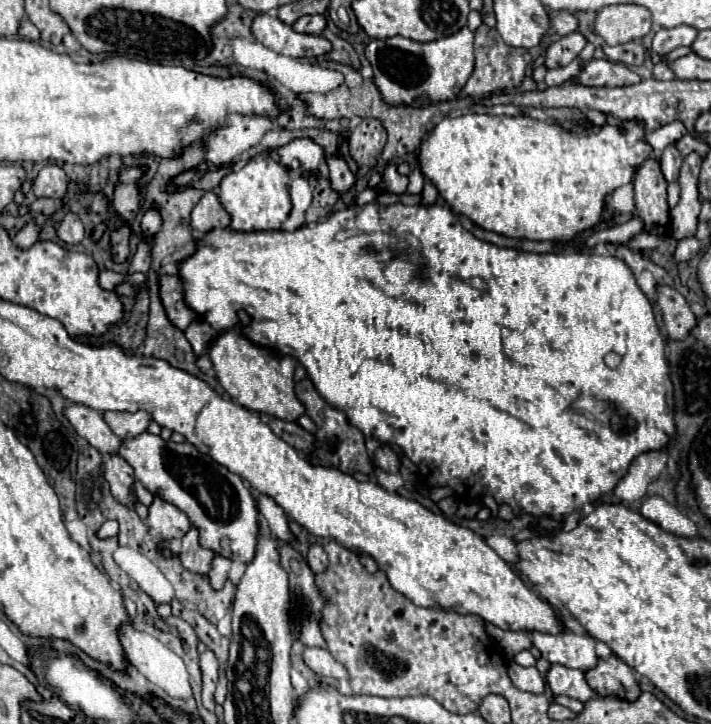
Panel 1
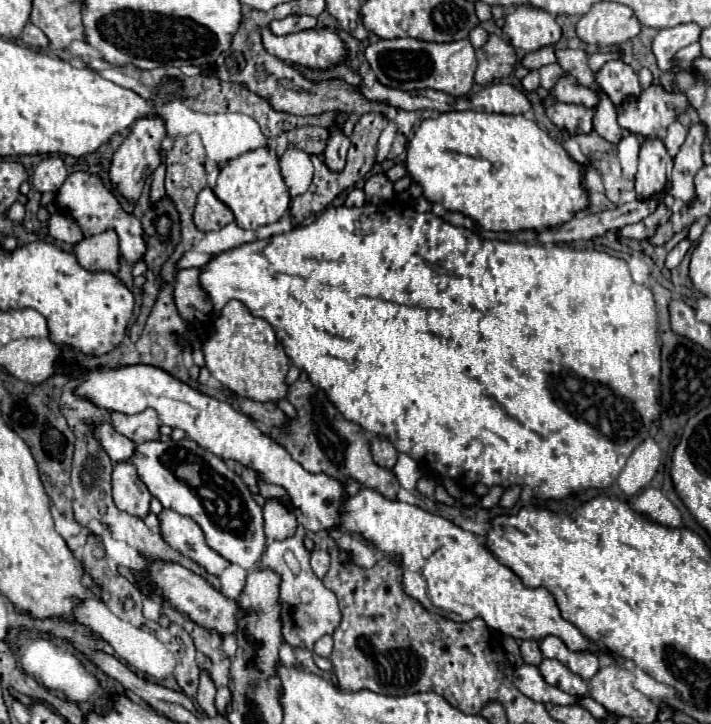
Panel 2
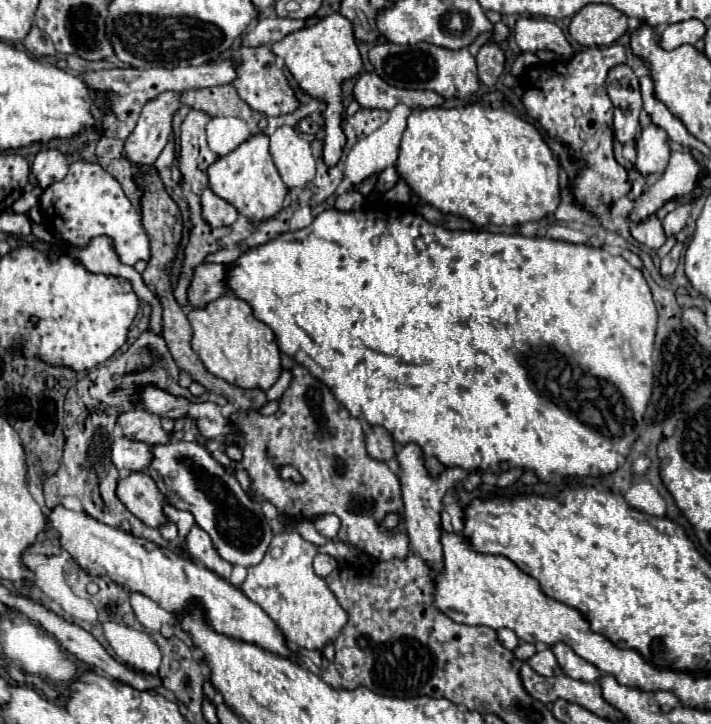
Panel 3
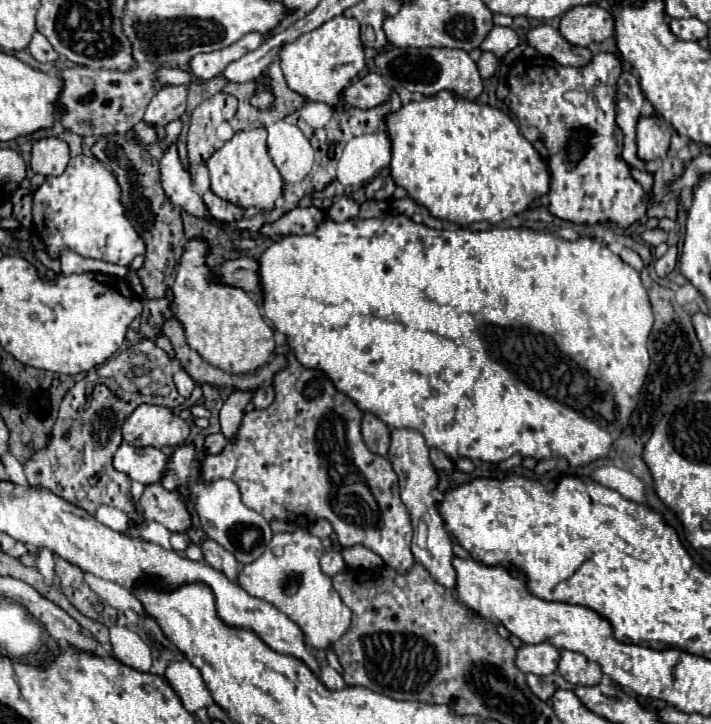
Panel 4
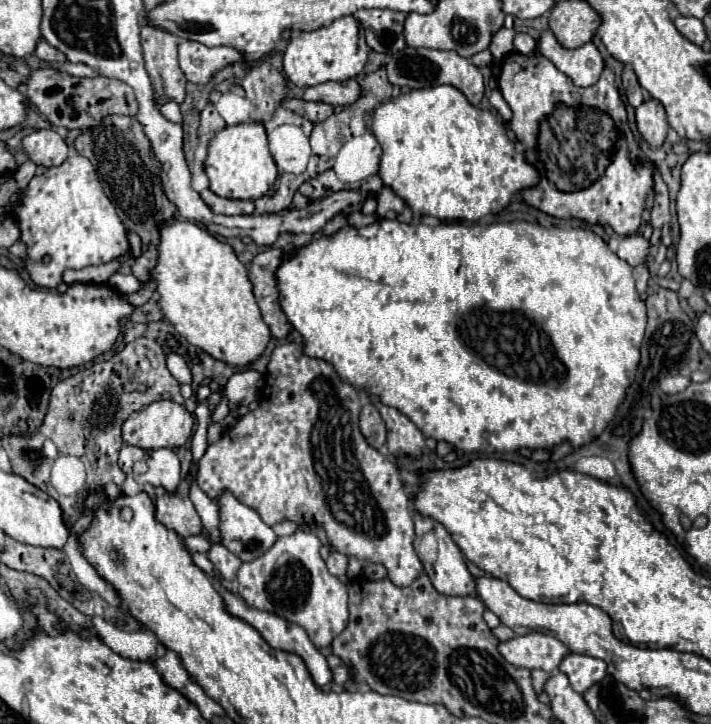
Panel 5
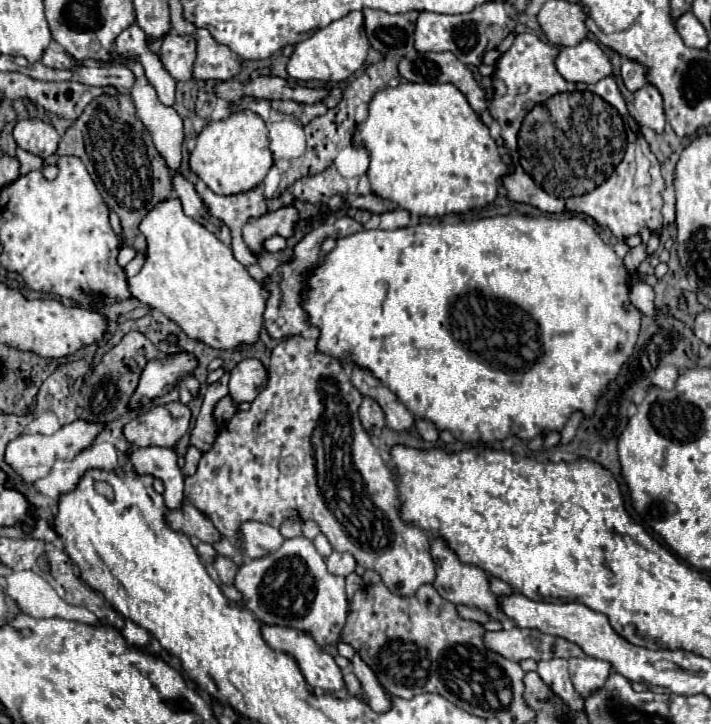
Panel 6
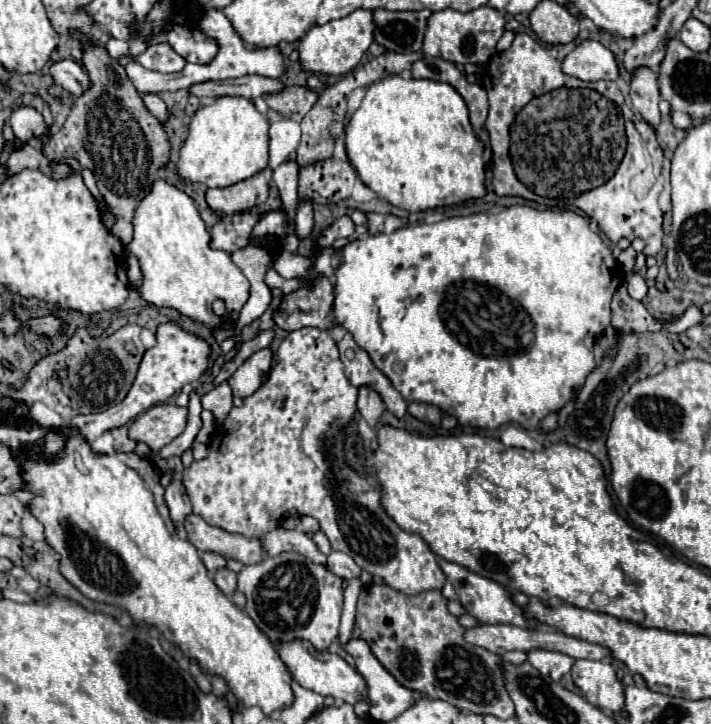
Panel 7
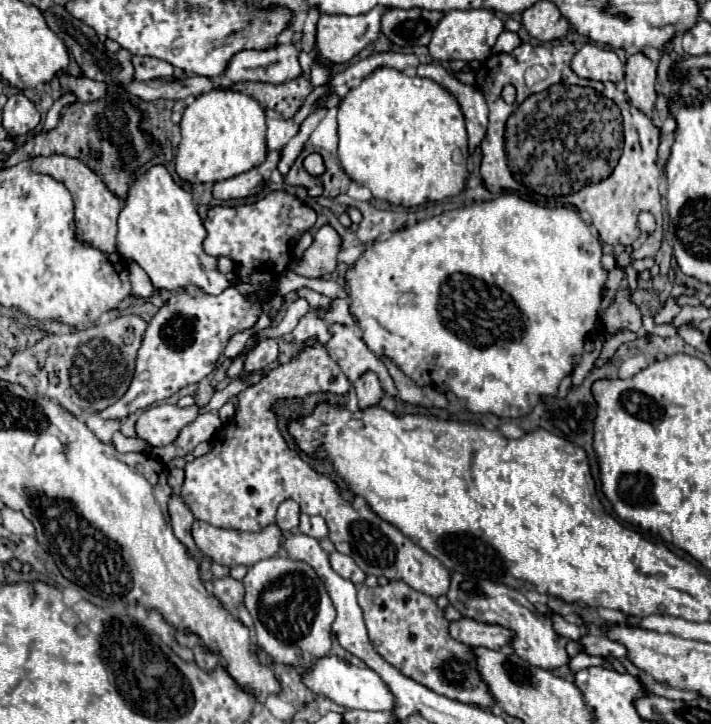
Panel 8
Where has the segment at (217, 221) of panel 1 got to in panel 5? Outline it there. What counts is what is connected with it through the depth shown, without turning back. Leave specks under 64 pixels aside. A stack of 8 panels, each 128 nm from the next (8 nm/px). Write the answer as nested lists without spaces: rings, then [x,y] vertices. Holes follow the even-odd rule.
[[[204,190],[204,192],[200,192],[200,196],[210,206],[210,210],[216,214],[226,214],[226,216],[254,214],[254,202],[252,200],[228,200],[228,198],[216,196],[212,190]]]

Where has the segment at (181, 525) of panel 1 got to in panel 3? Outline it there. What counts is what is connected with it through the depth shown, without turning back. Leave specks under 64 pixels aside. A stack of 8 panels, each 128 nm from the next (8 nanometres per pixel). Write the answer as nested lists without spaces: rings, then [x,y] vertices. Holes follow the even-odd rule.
[[[192,526],[190,532],[184,536],[182,540],[182,550],[186,550],[194,560],[202,562],[208,570],[212,572],[220,572],[220,578],[228,578],[232,564],[226,562],[224,558],[220,558],[220,554],[214,550],[210,536],[200,528],[200,526]]]

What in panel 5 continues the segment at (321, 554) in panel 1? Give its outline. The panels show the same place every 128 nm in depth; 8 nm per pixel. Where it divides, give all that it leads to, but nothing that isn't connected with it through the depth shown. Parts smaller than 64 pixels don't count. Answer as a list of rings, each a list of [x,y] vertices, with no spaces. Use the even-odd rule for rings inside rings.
[[[330,552],[330,556],[326,558],[326,566],[328,566],[328,572],[332,576],[344,578],[346,566],[348,566],[348,558],[344,554],[340,554],[340,552]]]

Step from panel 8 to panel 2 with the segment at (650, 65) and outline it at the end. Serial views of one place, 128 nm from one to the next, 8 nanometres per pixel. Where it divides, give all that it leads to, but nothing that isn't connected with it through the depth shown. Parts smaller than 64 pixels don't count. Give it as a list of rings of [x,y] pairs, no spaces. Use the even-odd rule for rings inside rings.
[[[646,138],[636,172],[636,198],[652,198],[652,194],[664,190],[668,160],[670,156],[660,138]]]

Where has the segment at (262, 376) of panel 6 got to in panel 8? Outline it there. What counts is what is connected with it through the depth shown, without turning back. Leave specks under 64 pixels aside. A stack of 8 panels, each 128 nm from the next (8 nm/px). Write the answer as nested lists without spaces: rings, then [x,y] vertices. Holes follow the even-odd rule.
[[[268,338],[268,340],[262,340],[254,350],[248,352],[246,360],[244,360],[244,370],[240,374],[242,380],[250,378],[254,372],[260,372],[264,370],[268,364],[272,364],[278,356],[278,344],[276,340]]]

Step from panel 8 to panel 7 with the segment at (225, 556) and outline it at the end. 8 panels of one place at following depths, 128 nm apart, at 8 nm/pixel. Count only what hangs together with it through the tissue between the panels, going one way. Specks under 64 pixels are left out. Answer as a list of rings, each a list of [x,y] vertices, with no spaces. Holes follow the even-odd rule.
[[[188,514],[188,518],[184,520],[184,528],[188,540],[202,552],[218,552],[222,556],[236,558],[242,564],[256,564],[264,558],[258,538],[250,540],[240,534],[230,534],[222,528],[206,524],[196,514]]]

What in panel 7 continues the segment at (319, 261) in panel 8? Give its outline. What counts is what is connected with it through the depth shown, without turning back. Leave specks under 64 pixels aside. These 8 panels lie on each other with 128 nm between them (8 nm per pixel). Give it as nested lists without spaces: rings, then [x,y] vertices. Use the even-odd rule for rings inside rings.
[[[282,250],[274,256],[274,270],[282,278],[304,278],[304,276],[308,276],[308,270],[312,268],[312,264],[314,264],[312,258],[296,256],[286,250]]]

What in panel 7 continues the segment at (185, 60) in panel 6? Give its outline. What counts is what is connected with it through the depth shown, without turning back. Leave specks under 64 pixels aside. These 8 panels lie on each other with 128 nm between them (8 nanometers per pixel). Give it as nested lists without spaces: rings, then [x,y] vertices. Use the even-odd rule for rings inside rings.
[[[158,42],[158,44],[148,46],[144,54],[136,56],[136,62],[148,70],[166,72],[166,74],[180,72],[186,66],[184,58],[180,58],[180,54],[176,54],[172,46],[168,46],[168,42]]]

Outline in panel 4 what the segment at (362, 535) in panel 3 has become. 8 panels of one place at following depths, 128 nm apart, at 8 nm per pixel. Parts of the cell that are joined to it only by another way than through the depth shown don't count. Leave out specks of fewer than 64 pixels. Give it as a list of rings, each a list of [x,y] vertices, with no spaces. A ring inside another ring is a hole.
[[[288,356],[288,366],[274,376],[272,386],[276,390],[272,406],[244,414],[238,440],[234,444],[226,444],[226,448],[216,456],[206,454],[202,478],[228,478],[236,482],[242,492],[242,502],[262,514],[268,522],[288,520],[296,526],[308,526],[316,518],[326,518],[344,548],[362,544],[376,552],[394,570],[410,570],[414,564],[410,552],[412,522],[398,494],[398,476],[386,458],[372,454],[366,448],[360,434],[362,412],[356,404],[340,394],[322,372],[304,368],[294,356]]]

